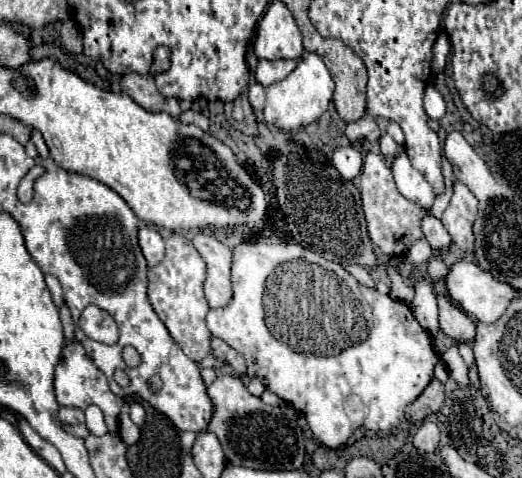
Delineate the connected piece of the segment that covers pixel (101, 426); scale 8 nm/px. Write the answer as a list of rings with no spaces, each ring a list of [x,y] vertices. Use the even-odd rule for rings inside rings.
[[[90,405],[85,411],[85,425],[89,429],[89,433],[97,435],[97,437],[103,437],[107,433],[107,427],[105,427],[105,421],[103,421],[103,413],[99,407]]]

